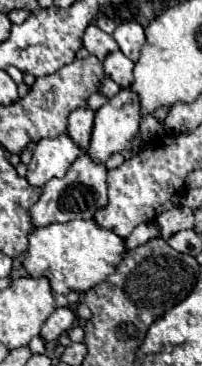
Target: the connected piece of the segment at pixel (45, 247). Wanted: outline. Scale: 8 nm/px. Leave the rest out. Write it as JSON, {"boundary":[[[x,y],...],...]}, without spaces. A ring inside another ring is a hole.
{"boundary":[[[93,219],[87,221],[69,221],[69,223],[51,223],[47,227],[37,227],[29,235],[27,259],[23,261],[29,275],[45,275],[51,281],[55,293],[67,295],[69,291],[85,293],[105,277],[109,277],[123,255],[127,253],[125,241],[113,231],[97,225]]]}

